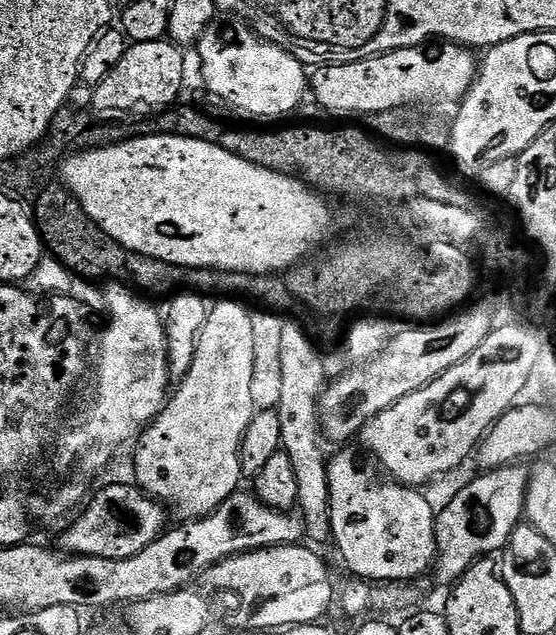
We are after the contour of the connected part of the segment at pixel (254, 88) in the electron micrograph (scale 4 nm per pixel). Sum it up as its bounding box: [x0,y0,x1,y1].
[195,18,307,122]

